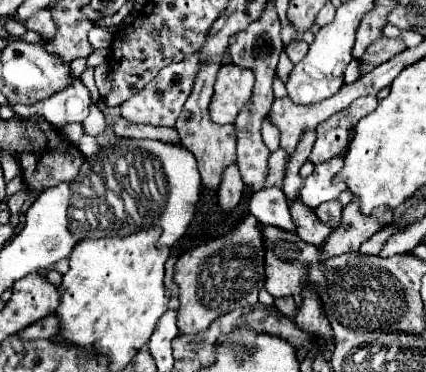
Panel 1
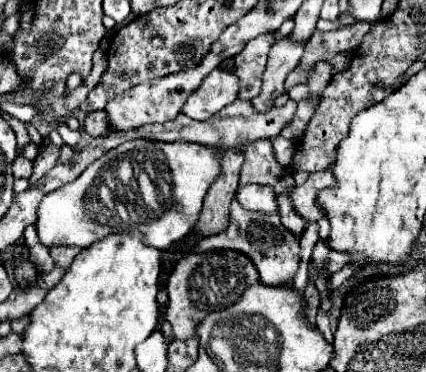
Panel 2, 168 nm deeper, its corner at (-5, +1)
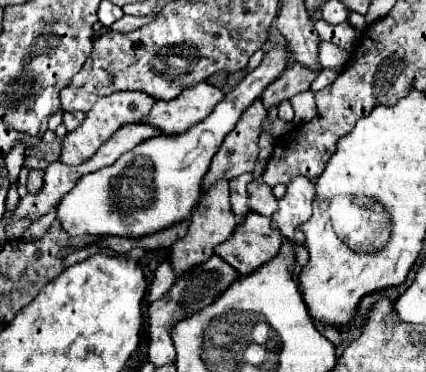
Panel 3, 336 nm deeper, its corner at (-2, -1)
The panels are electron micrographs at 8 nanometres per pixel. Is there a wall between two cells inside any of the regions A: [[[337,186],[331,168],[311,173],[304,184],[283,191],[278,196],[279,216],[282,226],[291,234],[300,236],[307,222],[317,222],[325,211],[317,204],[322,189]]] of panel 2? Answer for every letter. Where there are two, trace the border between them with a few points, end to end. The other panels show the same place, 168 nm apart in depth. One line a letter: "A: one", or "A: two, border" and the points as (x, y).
A: two, border (291, 190), (292, 208), (307, 221)

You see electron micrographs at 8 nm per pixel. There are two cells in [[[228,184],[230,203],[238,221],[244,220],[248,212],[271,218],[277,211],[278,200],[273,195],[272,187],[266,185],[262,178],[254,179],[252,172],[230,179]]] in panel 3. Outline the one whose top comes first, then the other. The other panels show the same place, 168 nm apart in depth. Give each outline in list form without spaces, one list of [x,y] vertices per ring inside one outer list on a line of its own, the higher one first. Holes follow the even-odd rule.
[[[252,172],[239,175],[236,179],[228,180],[230,203],[233,213],[238,221],[244,220],[244,216],[248,214],[248,199],[247,186],[254,180]]]
[[[262,178],[252,180],[247,186],[248,212],[258,213],[271,218],[277,211],[278,200],[273,195],[272,187],[266,185]]]

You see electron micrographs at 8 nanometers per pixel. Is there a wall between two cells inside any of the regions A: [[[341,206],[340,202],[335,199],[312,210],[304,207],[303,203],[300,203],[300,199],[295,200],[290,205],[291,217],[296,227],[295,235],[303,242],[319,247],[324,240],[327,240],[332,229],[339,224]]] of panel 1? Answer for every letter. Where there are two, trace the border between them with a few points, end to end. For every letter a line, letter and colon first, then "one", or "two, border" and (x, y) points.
A: two, border (314, 210), (314, 213), (331, 229)

